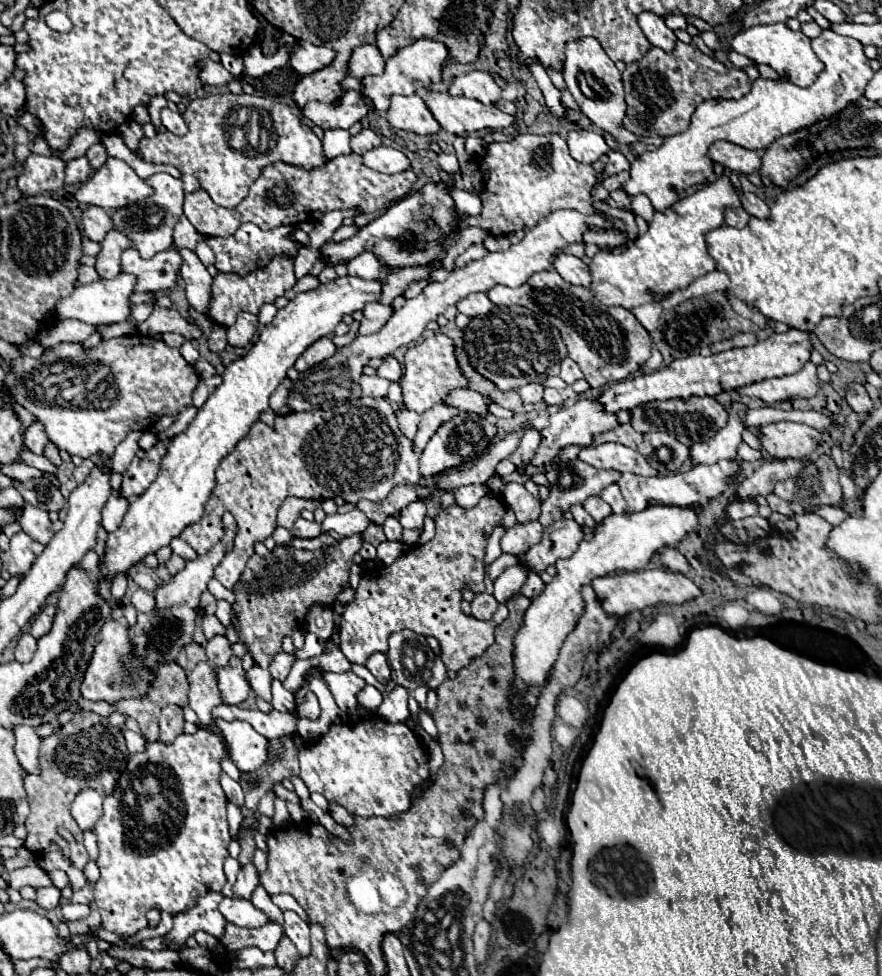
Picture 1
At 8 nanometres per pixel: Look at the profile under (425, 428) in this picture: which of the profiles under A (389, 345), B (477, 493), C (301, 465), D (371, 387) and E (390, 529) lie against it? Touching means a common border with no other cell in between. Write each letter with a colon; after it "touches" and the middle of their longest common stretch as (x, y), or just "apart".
A: apart
B: apart
C: touches (414, 449)
D: apart
E: apart

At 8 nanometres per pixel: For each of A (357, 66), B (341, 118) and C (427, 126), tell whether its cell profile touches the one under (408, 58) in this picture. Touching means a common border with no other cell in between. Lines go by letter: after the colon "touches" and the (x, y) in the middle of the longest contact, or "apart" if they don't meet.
A: touches (377, 74)
B: touches (366, 99)
C: touches (399, 94)

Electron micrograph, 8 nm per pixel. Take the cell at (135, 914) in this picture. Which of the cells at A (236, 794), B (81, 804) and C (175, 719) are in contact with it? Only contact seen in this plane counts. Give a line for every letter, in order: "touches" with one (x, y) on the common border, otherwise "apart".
A: touches (222, 788)
B: touches (101, 813)
C: touches (172, 742)

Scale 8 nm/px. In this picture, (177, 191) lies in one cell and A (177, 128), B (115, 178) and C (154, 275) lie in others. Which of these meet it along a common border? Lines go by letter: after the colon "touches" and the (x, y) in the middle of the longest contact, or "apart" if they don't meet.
A: apart
B: touches (137, 201)
C: touches (152, 256)

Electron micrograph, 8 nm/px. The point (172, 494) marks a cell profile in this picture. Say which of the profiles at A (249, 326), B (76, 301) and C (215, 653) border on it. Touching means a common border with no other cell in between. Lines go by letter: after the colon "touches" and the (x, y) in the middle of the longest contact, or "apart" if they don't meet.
A: touches (254, 337)
B: apart
C: apart

